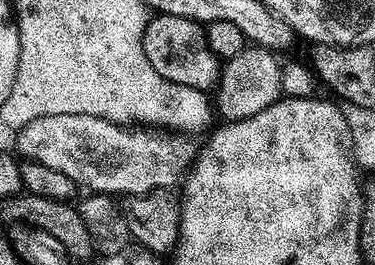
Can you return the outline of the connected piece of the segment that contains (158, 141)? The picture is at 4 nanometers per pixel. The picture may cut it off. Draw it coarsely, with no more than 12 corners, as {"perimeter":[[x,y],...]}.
{"perimeter":[[91,114],[35,118],[17,148],[93,194],[173,190],[199,144]]}

